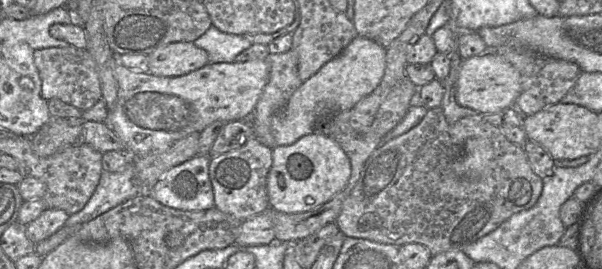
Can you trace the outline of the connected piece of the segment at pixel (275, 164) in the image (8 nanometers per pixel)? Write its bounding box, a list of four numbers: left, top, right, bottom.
[267,132,351,214]

